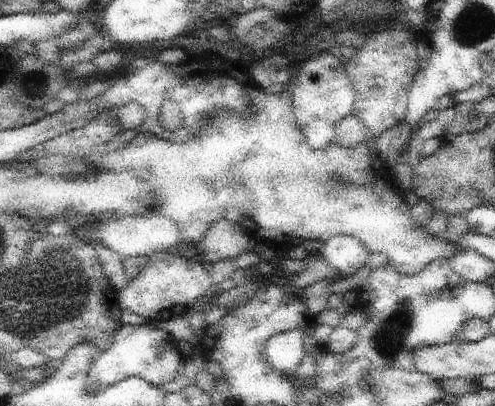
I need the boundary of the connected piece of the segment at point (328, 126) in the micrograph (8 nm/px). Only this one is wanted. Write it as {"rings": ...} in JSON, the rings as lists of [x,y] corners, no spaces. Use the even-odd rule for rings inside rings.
{"rings":[[[322,51],[313,55],[301,66],[297,86],[291,90],[296,124],[313,149],[324,149],[333,143],[335,125],[353,112],[356,96],[344,65],[343,59],[335,58],[331,52]]]}

